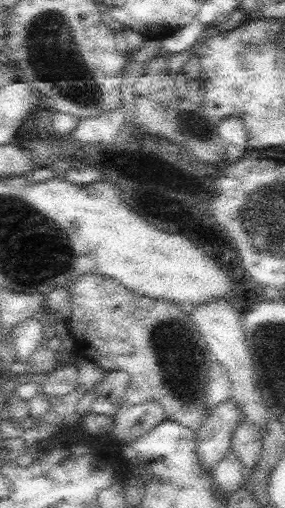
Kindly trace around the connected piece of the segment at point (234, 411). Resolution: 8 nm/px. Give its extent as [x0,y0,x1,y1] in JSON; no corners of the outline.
[195,397,243,475]

